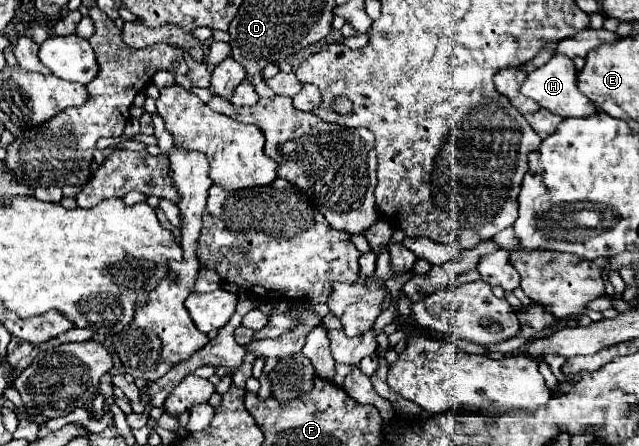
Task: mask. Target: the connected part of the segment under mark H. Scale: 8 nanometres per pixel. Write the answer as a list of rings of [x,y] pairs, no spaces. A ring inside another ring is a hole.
[[[554,54],[544,66],[530,72],[522,84],[522,94],[530,96],[542,108],[546,108],[562,118],[584,118],[584,116],[596,114],[596,106],[576,86],[576,68],[574,68],[572,58],[562,56],[562,54]]]

